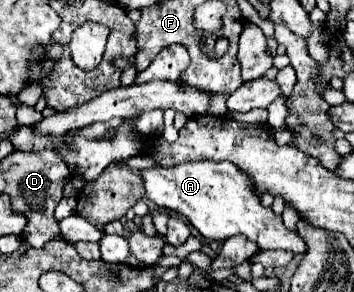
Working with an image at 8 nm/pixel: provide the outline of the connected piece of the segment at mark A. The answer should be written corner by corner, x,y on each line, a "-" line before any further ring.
190,162
172,168
150,168
142,170
142,180
146,196
160,208
170,208
184,214
190,224
208,240
226,240
232,236
246,236
260,250
286,250
292,254
304,254
306,244
298,232
288,230
282,218
272,212
272,208
262,206
258,192
254,192
254,182
246,172
240,172
232,162

